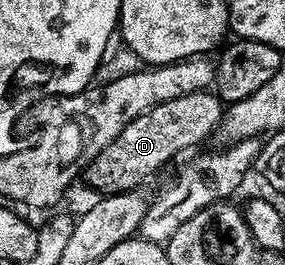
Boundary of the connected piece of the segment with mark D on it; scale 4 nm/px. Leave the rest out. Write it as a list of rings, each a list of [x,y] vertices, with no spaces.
[[[213,90],[188,93],[184,97],[176,97],[172,101],[164,101],[156,105],[148,113],[136,117],[101,151],[88,168],[90,183],[98,193],[128,192],[141,188],[141,183],[149,175],[154,175],[169,159],[202,143],[210,134],[219,130],[224,104]]]

